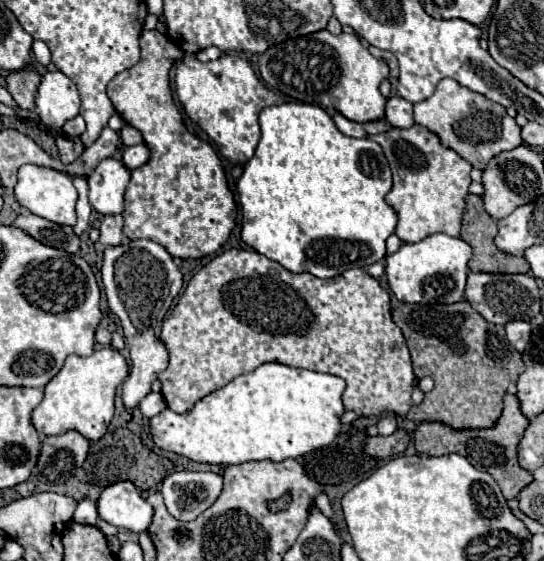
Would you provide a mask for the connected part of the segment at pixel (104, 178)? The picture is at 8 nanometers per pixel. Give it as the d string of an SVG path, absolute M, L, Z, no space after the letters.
M109 158L103 160L93 176L89 176L89 202L97 214L121 214L123 212L123 192L129 184L129 170L123 162Z

